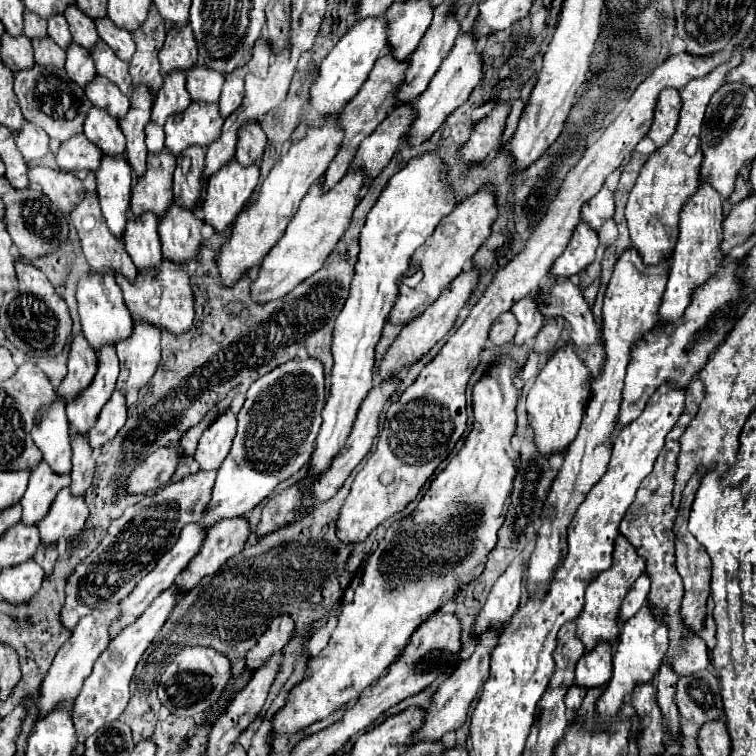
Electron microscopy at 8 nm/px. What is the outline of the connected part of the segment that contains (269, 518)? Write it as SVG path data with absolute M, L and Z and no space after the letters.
M297 484L271 496L271 500L265 504L263 508L263 516L261 516L261 524L257 526L257 534L265 536L269 532L273 532L277 526L285 526L289 522L295 520L295 512L301 508L303 504L299 502L299 492L297 492Z

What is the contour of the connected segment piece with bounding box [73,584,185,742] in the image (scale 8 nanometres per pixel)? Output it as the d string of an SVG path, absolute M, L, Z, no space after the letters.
M173 584L173 588L167 588L165 592L161 592L161 596L157 596L153 600L153 604L149 604L149 608L135 620L135 624L129 624L129 628L125 628L125 632L121 632L121 636L115 636L111 640L109 648L99 656L99 660L93 666L91 676L85 680L77 700L73 704L73 722L75 722L79 742L83 742L87 736L97 732L101 726L105 726L121 716L121 712L125 710L125 706L129 702L129 682L131 682L137 662L141 660L147 646L153 642L157 632L163 628L165 620L169 618L169 614L177 606L177 602L183 598L183 594L185 594L183 588L177 584Z

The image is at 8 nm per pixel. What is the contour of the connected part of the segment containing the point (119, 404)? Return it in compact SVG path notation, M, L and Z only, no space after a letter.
M113 392L111 400L105 404L105 408L99 414L97 424L91 428L91 432L87 434L89 446L99 452L105 444L109 444L115 434L119 432L119 428L125 424L127 418L127 408L125 408L125 398L121 392Z

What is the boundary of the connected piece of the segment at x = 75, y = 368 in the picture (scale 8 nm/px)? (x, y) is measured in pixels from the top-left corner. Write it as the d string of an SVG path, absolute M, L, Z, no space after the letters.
M85 336L73 338L67 368L69 372L61 386L57 388L59 398L63 398L65 402L75 400L93 382L93 376L97 374L97 356L95 350L85 340Z

